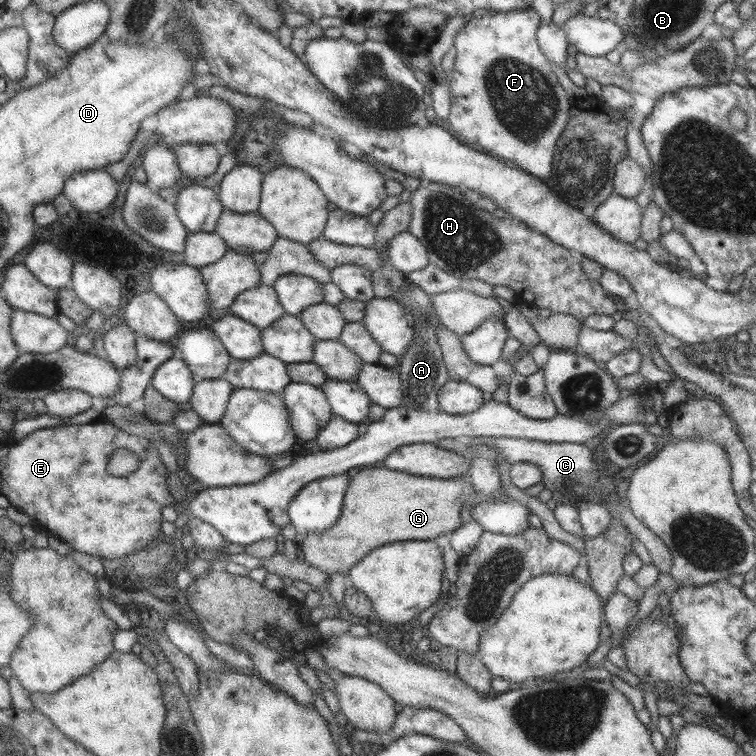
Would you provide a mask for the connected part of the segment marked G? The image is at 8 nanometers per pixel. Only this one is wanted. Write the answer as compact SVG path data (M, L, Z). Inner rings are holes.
M364 467L349 479L337 520L323 532L306 534L297 547L298 554L304 556L304 561L309 566L318 568L328 576L335 574L335 572L346 576L348 570L374 548L392 542L433 540L439 534L451 534L461 525L459 510L461 510L463 502L474 493L474 488L466 476L443 480L442 478L415 476L384 467Z

